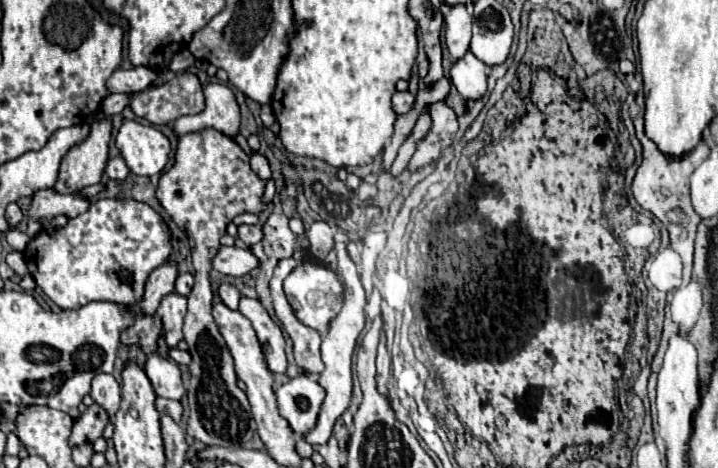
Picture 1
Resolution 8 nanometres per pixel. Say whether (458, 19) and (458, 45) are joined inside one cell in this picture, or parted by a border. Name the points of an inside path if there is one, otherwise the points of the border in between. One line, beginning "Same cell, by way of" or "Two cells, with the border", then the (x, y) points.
Same cell, by way of (459, 45)

